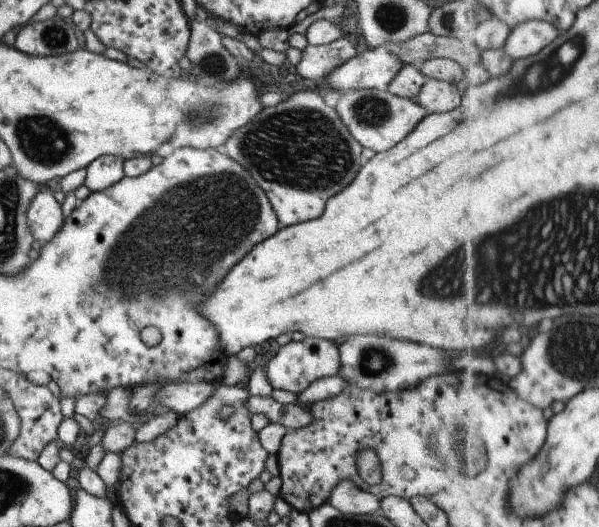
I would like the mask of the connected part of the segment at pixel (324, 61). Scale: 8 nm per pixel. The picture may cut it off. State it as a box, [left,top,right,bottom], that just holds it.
[294,35,358,85]

